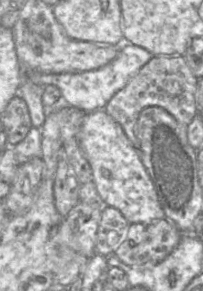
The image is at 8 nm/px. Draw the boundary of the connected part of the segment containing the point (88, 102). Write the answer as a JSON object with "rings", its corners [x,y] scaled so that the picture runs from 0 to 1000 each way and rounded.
{"rings":[[[606,144],[576,192],[542,216],[473,241],[291,254],[113,241],[113,258],[197,296],[276,296],[296,309],[300,337],[320,354],[438,388],[512,375],[542,340],[611,302],[749,196],[754,189],[719,168]]]}

